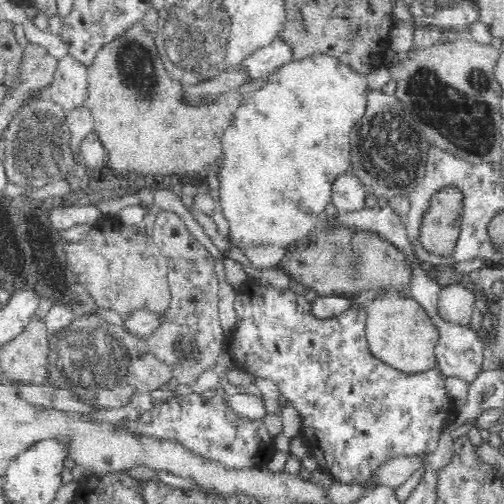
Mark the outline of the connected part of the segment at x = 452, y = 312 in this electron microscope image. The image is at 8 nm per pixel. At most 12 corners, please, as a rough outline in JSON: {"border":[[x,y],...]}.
{"border":[[460,282],[442,286],[439,315],[468,326],[473,291]]}

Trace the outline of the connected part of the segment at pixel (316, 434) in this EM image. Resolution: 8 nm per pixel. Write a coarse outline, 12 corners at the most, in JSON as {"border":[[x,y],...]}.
{"border":[[236,293],[237,365],[272,380],[334,483],[381,485],[455,418],[438,366],[374,357],[364,307]]}

